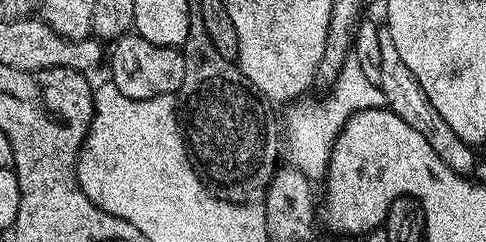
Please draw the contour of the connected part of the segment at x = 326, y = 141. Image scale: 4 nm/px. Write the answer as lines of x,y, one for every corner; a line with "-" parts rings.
353,57
346,59
337,80
333,82
333,86
328,88
327,93
322,99
302,98
300,101
294,102
288,108
289,112
285,115
285,135
283,131
283,143
289,146
288,162
293,165
306,165
305,163
313,163
313,167
317,173
324,172
329,164
329,154
333,151
333,143
337,140
337,134
341,132
343,125
355,113
359,113
363,109
375,109
376,107
385,106
385,94
380,85
367,81
366,74
357,64
357,60

